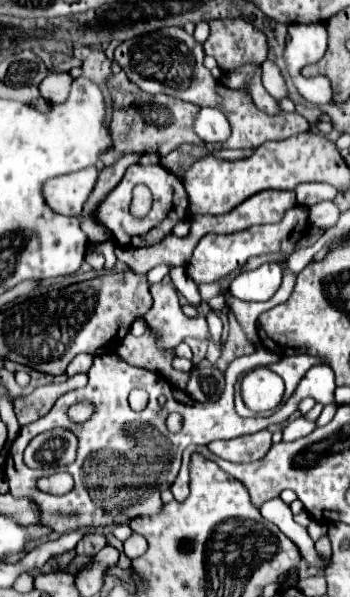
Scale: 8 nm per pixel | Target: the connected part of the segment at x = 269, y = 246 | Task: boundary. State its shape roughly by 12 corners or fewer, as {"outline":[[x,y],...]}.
{"outline":[[308,209],[232,235],[208,233],[186,265],[196,283],[212,283],[248,257],[290,253]]}

